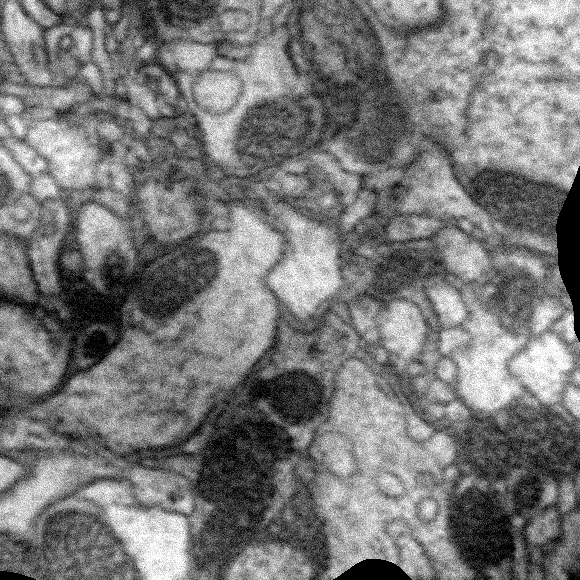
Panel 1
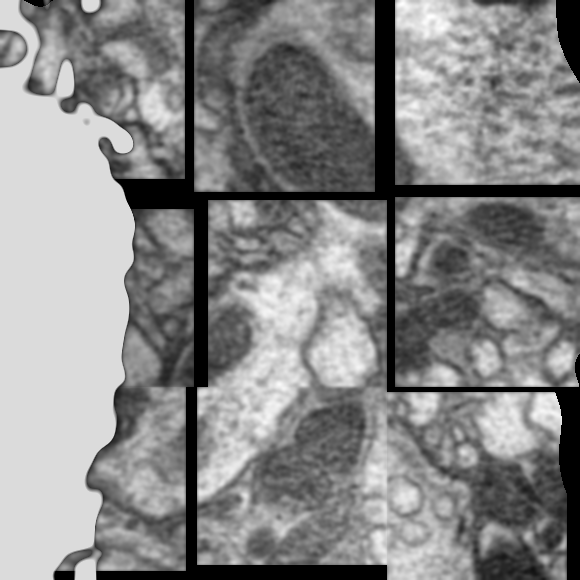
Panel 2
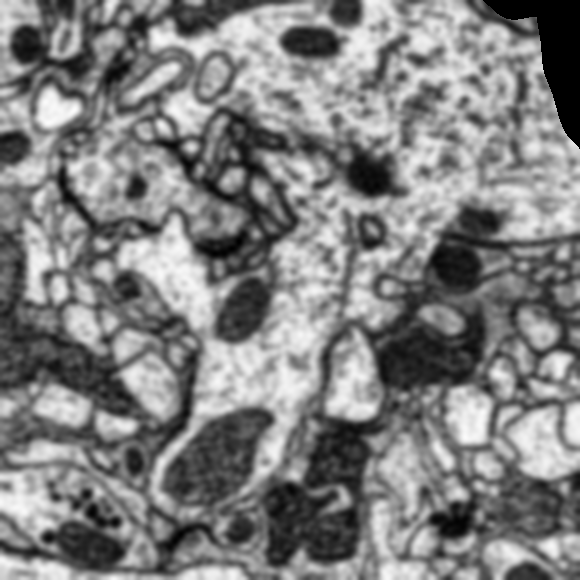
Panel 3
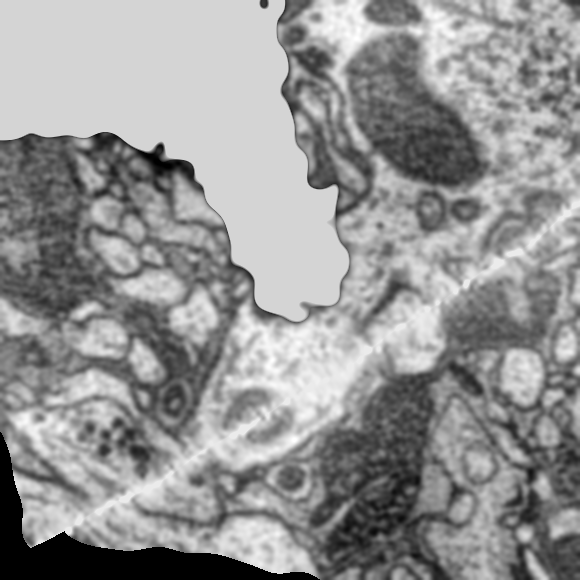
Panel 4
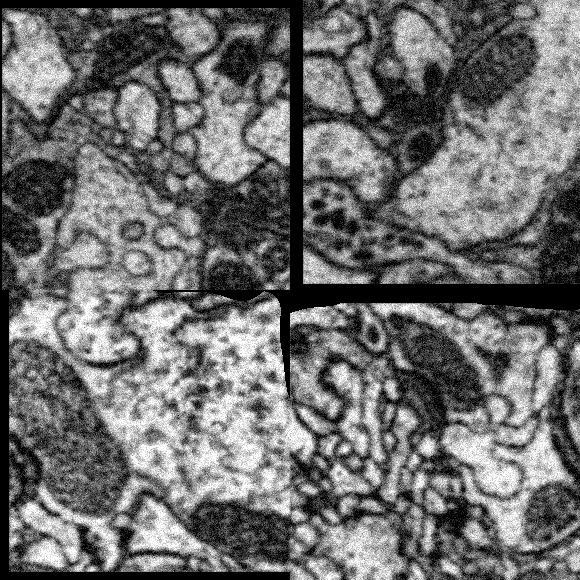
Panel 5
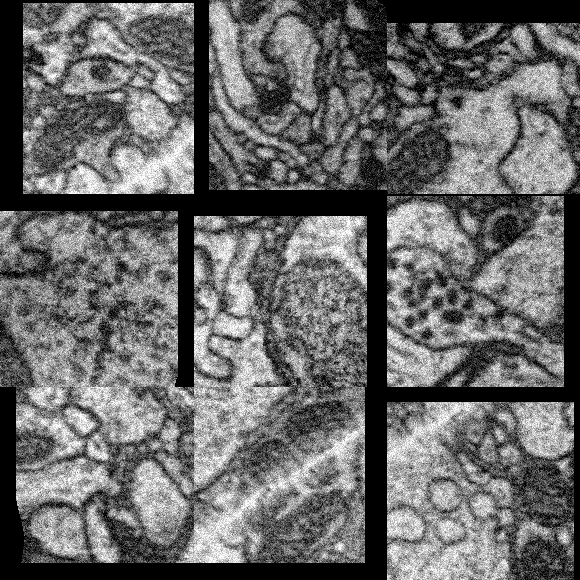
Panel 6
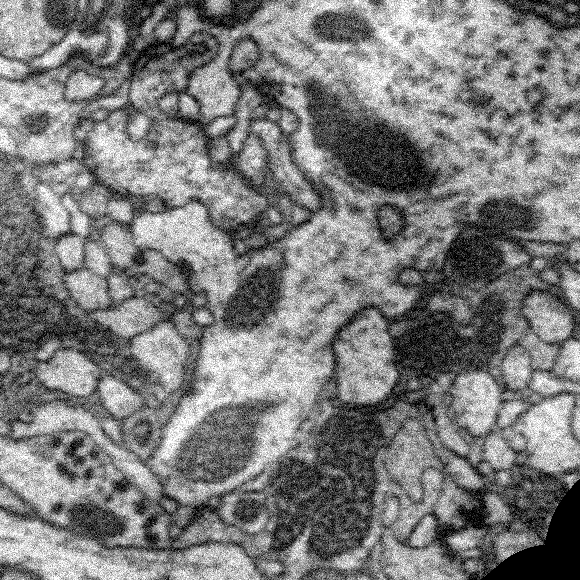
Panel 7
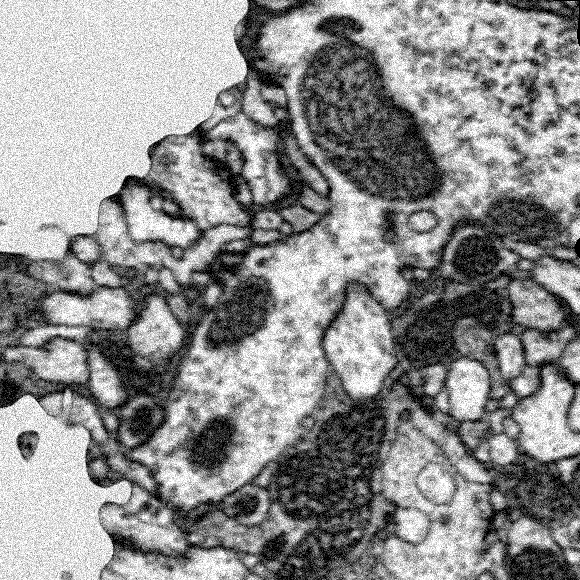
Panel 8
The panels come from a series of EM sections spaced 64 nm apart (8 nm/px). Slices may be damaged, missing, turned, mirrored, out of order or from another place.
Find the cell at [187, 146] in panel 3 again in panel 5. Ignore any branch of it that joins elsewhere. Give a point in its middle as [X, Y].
[551, 506]

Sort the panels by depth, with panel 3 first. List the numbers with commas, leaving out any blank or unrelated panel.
3, 7, 4, 8, 2, 6, 5, 1

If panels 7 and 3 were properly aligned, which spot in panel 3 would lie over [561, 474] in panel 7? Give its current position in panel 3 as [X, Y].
[552, 478]

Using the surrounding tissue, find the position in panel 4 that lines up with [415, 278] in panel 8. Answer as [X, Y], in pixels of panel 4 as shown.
[457, 270]

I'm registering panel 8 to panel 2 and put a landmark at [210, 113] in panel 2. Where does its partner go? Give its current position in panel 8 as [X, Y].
[265, 99]

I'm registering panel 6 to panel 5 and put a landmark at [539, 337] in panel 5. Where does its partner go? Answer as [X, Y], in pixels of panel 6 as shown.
[263, 229]

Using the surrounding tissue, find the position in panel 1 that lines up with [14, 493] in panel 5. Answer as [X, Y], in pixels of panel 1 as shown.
[298, 136]

